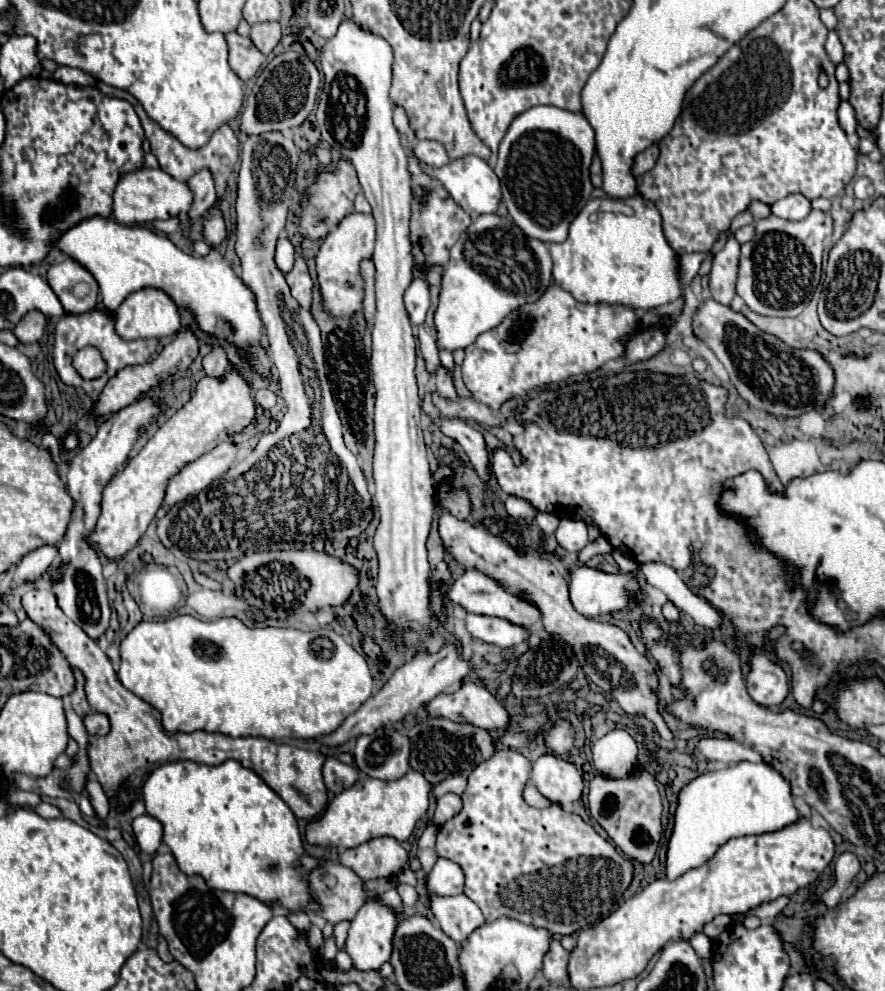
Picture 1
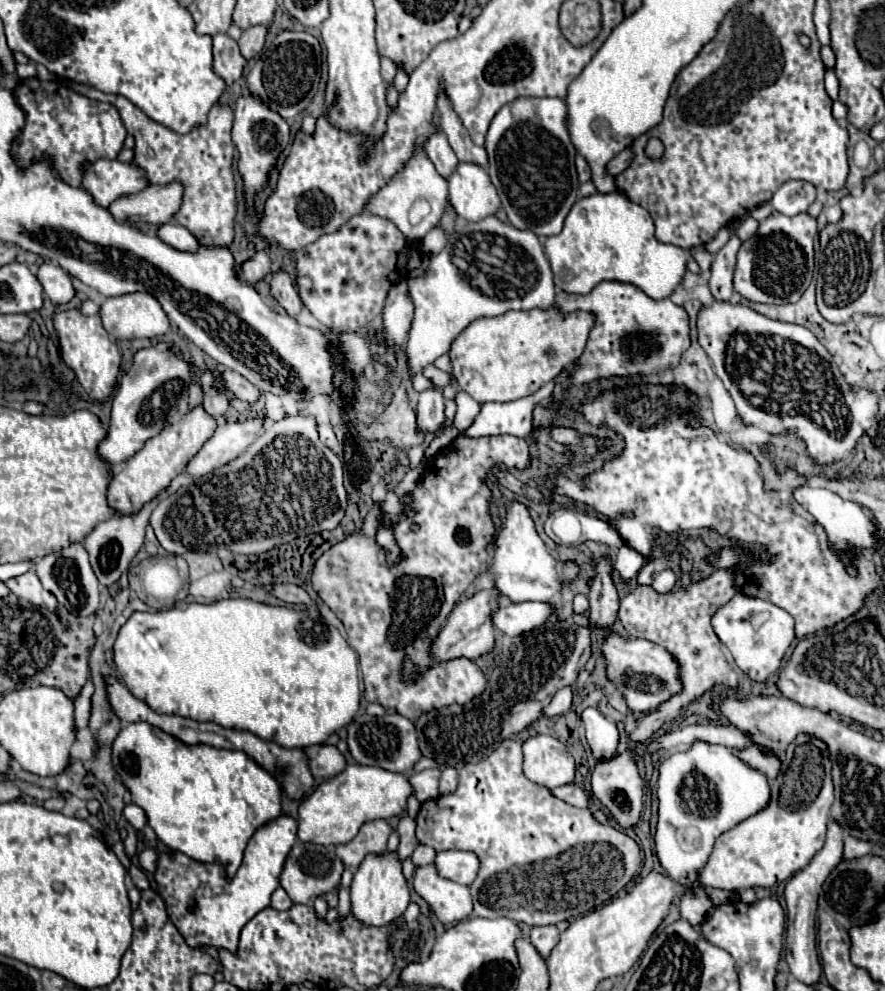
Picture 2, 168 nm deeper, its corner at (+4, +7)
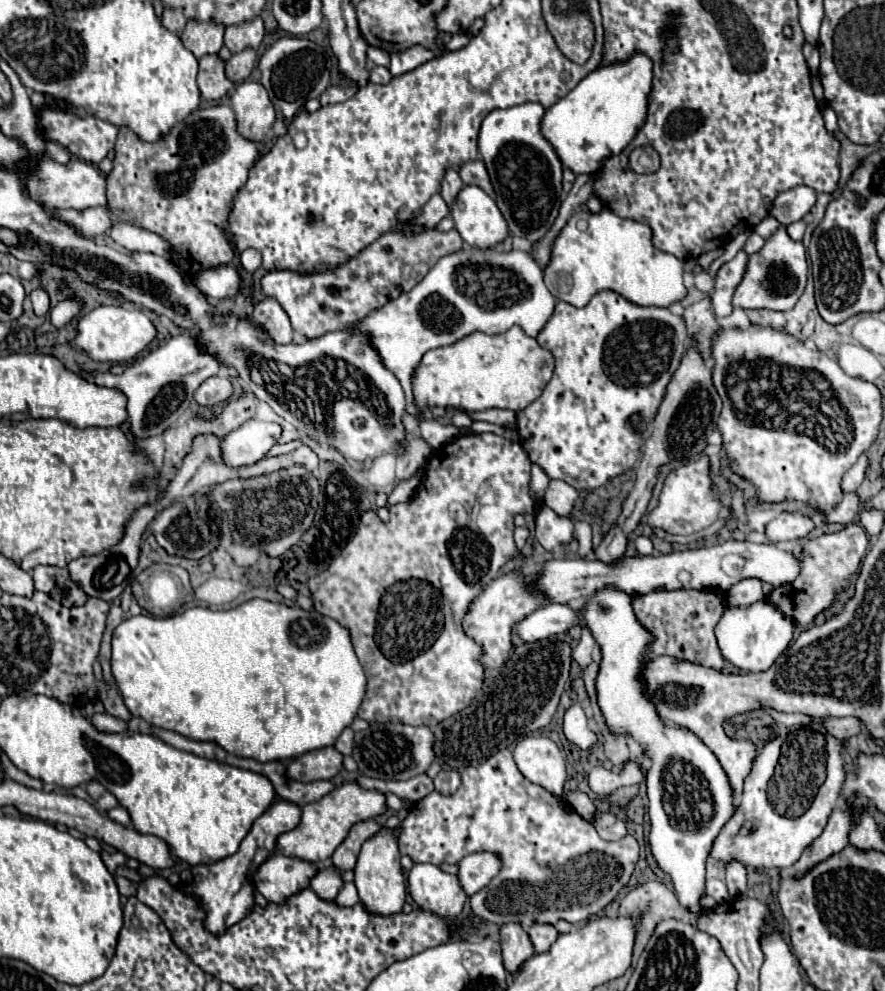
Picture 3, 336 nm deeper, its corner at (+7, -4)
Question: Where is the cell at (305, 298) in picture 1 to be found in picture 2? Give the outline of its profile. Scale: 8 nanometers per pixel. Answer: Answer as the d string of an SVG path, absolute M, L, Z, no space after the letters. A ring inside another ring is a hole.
M279 269L277 273L273 273L273 279L271 279L271 291L273 291L273 297L279 301L279 305L289 313L289 315L297 315L301 311L301 299L299 299L299 293L297 293L297 287L295 287L295 279L285 271L285 269Z

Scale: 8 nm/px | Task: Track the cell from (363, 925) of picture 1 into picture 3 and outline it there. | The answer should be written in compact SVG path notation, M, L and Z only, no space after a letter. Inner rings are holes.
M380 828L372 838L364 842L354 868L354 884L358 888L360 902L366 904L368 912L376 912L376 914L402 912L406 900L406 882L400 866L400 852L398 852L398 840L394 836L394 830Z

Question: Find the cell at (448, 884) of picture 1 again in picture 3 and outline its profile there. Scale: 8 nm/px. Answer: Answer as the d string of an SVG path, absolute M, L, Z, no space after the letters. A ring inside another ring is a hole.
M474 852L460 860L458 878L462 880L462 888L468 896L482 890L498 872L502 860L498 854L492 852Z

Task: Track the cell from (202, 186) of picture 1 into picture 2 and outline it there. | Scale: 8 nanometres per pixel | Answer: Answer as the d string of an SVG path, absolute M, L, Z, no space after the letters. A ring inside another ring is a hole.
M171 181L167 185L149 185L149 189L143 189L137 193L137 197L117 199L113 205L109 205L109 211L113 217L117 217L117 221L165 225L171 223L179 213L183 191L185 187L179 181Z

